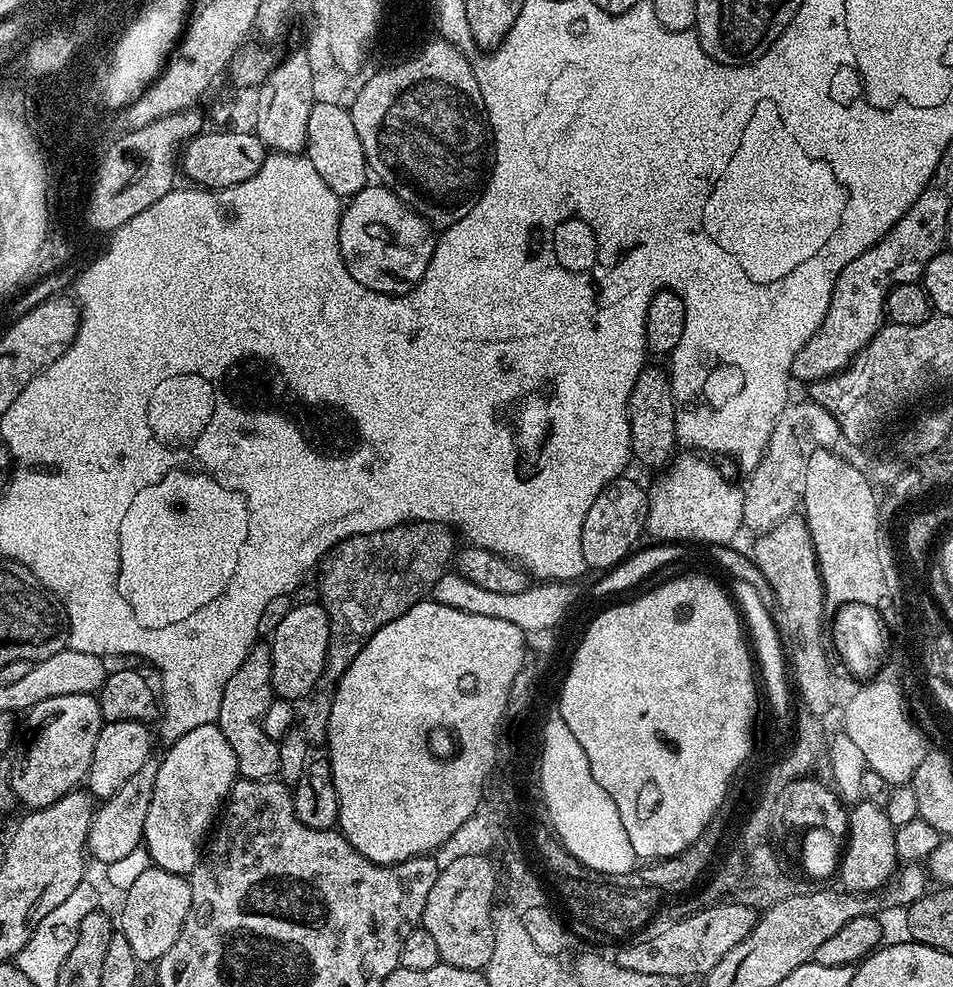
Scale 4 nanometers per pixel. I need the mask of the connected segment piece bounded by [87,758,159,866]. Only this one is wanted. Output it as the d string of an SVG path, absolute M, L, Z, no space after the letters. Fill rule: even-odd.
M149 758L142 766L118 790L118 793L105 801L94 813L91 828L88 831L87 851L107 866L110 862L116 862L121 858L126 858L131 850L138 848L143 843L143 836L146 824L146 814L150 808L151 798L155 786L155 778L158 774L159 763L155 759Z

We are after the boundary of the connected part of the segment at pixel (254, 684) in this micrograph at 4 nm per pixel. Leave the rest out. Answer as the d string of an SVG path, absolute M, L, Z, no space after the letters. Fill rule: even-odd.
M257 642L246 654L234 678L226 682L218 725L237 759L237 770L245 780L271 780L280 770L280 745L263 729L263 719L274 699L272 691L272 650L267 643Z

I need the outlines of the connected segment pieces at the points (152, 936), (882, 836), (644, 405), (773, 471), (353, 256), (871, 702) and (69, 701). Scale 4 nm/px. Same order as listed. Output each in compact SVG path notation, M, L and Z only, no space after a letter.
M150 866L123 893L124 909L118 916L118 931L130 942L134 958L141 962L159 962L166 950L178 942L178 934L190 914L192 886L187 875Z
M866 799L851 805L848 813L846 843L842 848L839 862L838 879L843 887L852 894L876 894L896 875L898 861L894 850L896 830L890 818L886 818L883 807Z
M641 367L638 378L634 382L634 390L630 390L628 399L628 421L630 422L630 438L632 439L632 456L640 459L648 468L660 470L673 459L672 451L678 448L676 439L676 403L672 393L672 381L669 373L660 368Z
M789 403L784 413L774 422L770 442L762 454L762 462L758 462L755 471L750 474L749 480L752 481L749 482L748 488L743 489L744 528L752 531L752 534L763 534L778 522L793 515L801 507L804 498L808 459L819 448L835 449L836 440L840 439L838 422L823 403Z
M365 186L343 205L340 249L344 264L362 286L375 292L409 292L426 274L437 237L428 221L383 186Z
M879 678L867 681L847 702L843 733L865 755L869 771L881 774L893 786L904 786L911 783L922 759L930 750L930 744L926 742L927 735L912 719L901 687L895 681Z
M58 694L31 709L24 753L12 760L12 790L25 809L45 808L87 781L94 742L106 721L93 694Z

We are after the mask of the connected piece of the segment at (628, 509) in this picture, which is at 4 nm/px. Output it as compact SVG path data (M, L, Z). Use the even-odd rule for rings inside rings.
M621 474L611 480L586 510L586 522L582 522L580 527L580 558L586 560L589 570L609 570L622 563L640 544L640 535L645 535L648 523L648 493L626 477L627 475Z

